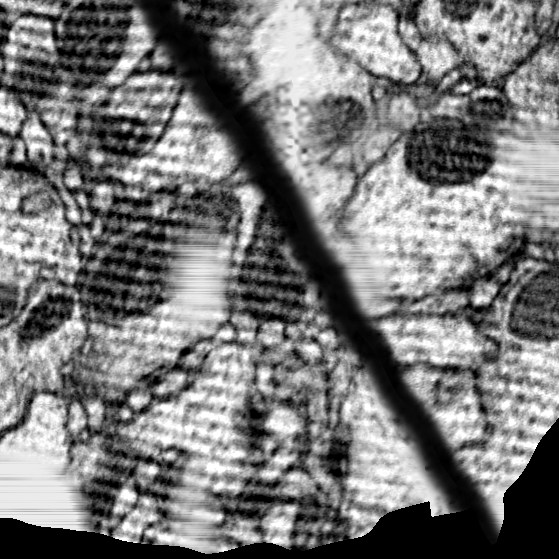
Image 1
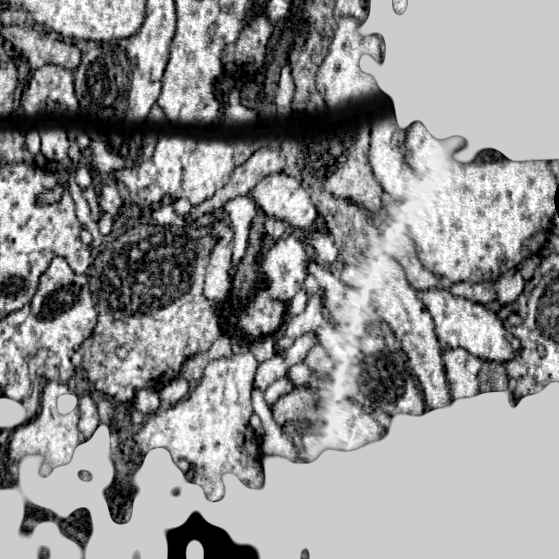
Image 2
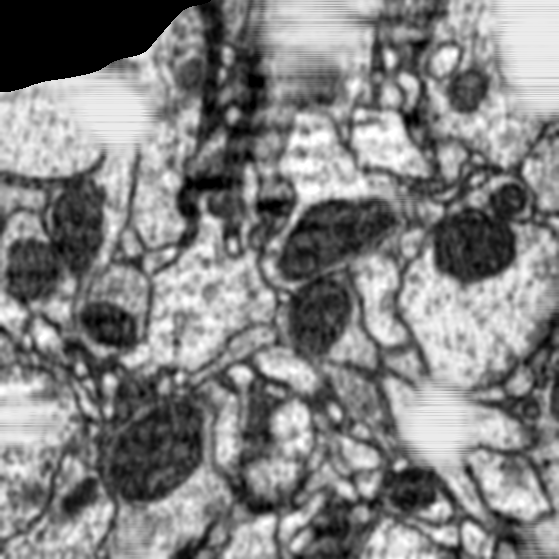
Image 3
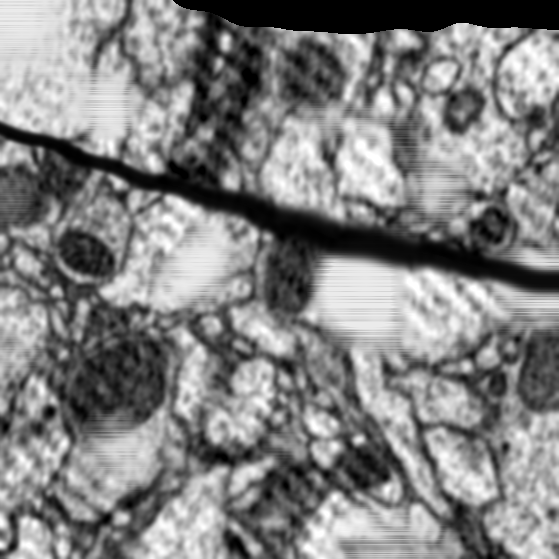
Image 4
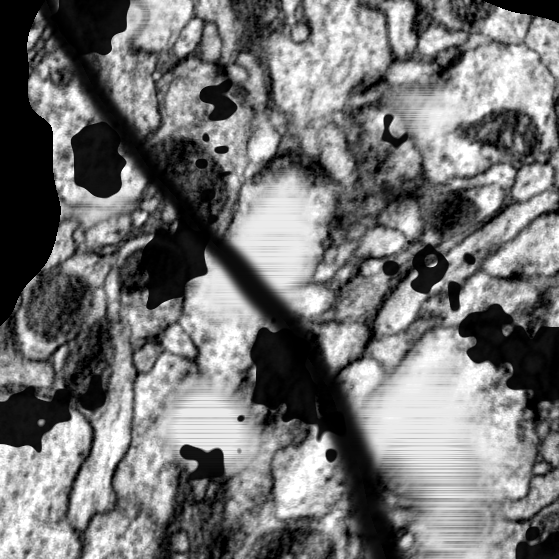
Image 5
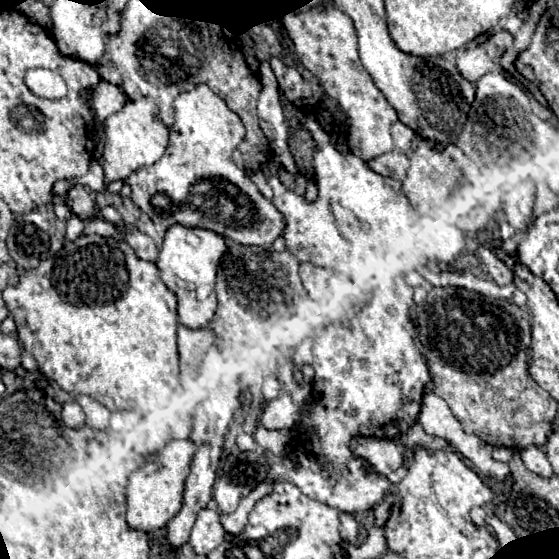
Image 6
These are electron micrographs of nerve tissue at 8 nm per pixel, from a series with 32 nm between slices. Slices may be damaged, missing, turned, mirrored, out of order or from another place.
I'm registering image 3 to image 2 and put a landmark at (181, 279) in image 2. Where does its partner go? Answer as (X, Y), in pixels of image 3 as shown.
(192, 451)

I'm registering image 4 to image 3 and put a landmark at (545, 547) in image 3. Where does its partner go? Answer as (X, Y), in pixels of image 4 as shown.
(491, 537)

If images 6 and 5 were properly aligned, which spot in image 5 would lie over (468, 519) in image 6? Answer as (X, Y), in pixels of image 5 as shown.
(309, 36)

